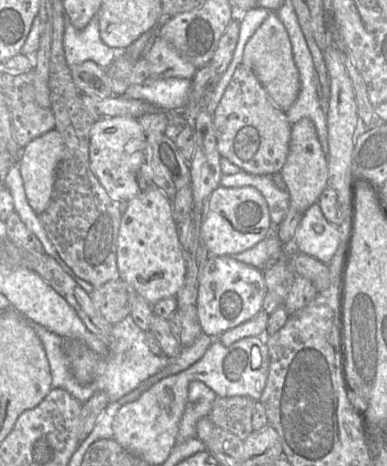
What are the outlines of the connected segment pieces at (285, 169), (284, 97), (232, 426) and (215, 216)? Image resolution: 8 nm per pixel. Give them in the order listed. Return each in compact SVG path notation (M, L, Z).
M301 118L291 125L289 152L280 170L290 198L290 205L284 220L279 224L277 233L283 244L293 244L293 237L304 213L318 199L327 187L327 159L319 143L315 126L309 118Z
M270 11L247 40L242 63L254 71L271 102L278 109L286 112L298 96L300 82L287 31L275 11Z
M217 396L209 418L215 426L231 432L244 441L254 431L252 414L256 402L249 396Z
M219 186L205 204L200 233L211 255L230 256L255 246L266 237L270 228L269 208L259 190L251 186Z

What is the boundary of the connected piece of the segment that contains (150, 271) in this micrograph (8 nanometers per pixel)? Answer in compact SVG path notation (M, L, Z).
M153 185L127 201L127 208L121 215L116 251L119 278L131 285L138 296L150 305L168 297L176 297L184 283L186 263L179 242L178 226L173 218L171 200Z

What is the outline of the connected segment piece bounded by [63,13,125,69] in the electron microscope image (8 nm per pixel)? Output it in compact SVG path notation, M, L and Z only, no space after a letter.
M98 13L82 30L76 29L65 14L63 46L69 67L91 60L101 68L107 69L118 54L125 54L125 49L111 48L102 41Z

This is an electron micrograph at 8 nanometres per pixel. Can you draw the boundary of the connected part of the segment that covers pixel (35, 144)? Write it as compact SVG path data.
M53 129L24 146L15 162L20 169L27 201L38 215L50 201L62 154L63 138Z

